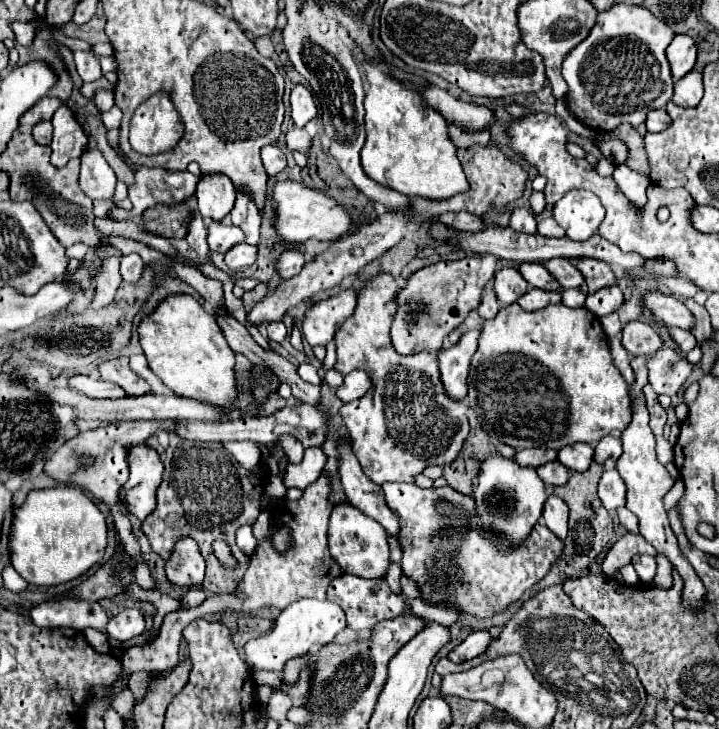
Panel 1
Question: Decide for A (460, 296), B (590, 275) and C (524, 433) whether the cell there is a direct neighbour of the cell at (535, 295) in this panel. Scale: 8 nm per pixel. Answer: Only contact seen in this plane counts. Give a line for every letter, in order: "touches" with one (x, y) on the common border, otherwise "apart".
A: apart
B: apart
C: touches (538, 309)

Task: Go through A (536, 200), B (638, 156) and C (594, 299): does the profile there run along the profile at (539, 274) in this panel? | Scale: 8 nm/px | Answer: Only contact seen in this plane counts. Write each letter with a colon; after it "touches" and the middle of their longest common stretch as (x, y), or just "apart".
A: apart
B: apart
C: apart

